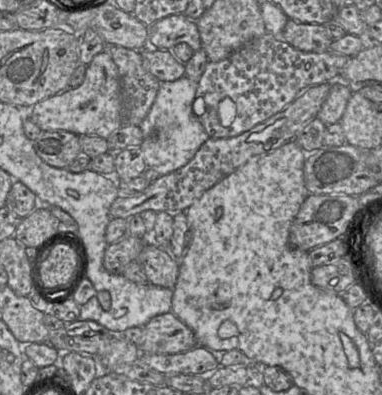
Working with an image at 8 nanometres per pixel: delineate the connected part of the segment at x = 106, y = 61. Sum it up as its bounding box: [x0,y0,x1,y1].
[31,50,123,139]

